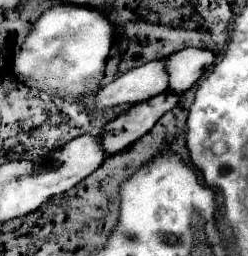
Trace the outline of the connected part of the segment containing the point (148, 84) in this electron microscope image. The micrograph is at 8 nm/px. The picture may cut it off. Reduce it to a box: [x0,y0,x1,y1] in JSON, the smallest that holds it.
[96,61,166,109]

